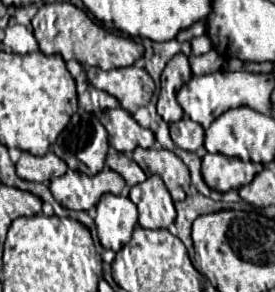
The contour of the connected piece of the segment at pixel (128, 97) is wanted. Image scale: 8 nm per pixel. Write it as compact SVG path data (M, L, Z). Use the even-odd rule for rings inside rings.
M134 65L110 71L90 67L86 75L96 89L114 95L128 113L134 113L138 107L146 107L154 95L152 77L146 73L146 69L138 69Z

